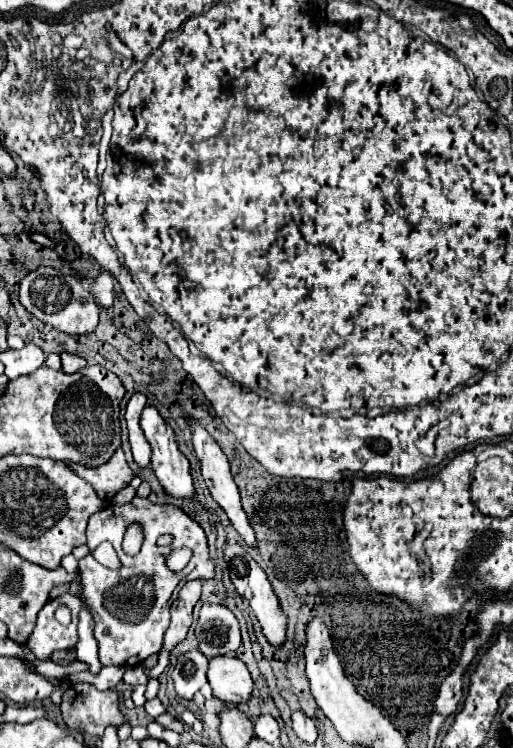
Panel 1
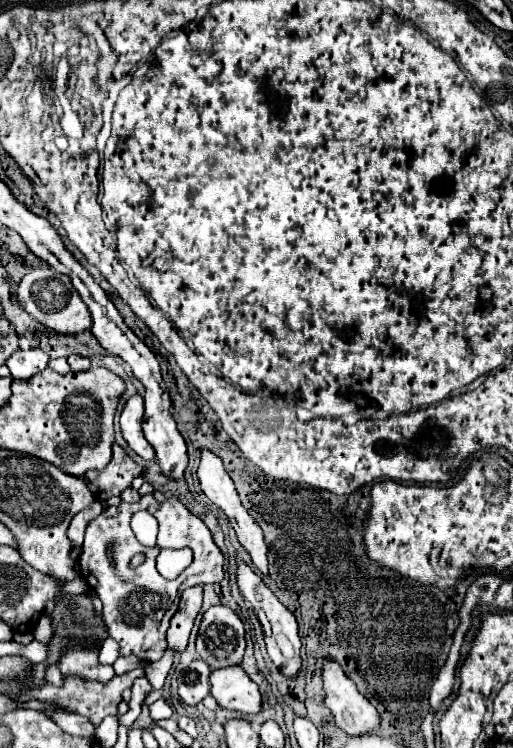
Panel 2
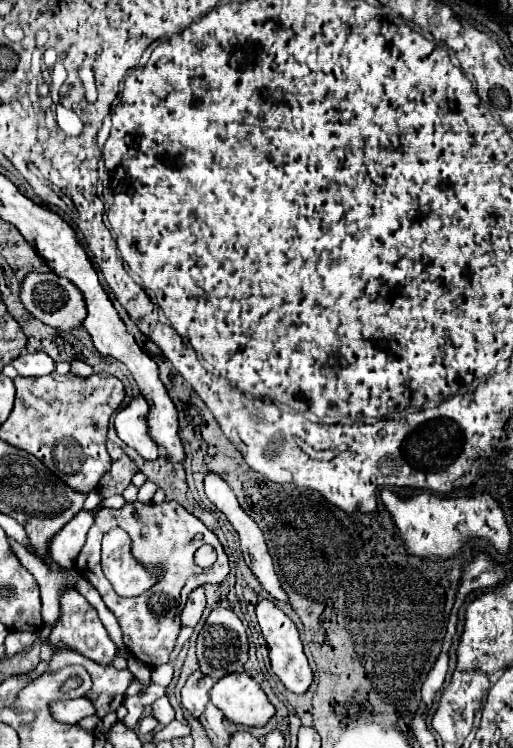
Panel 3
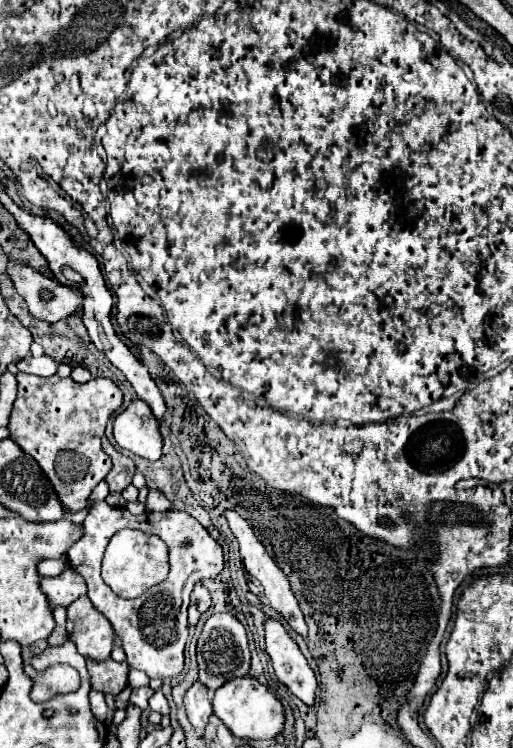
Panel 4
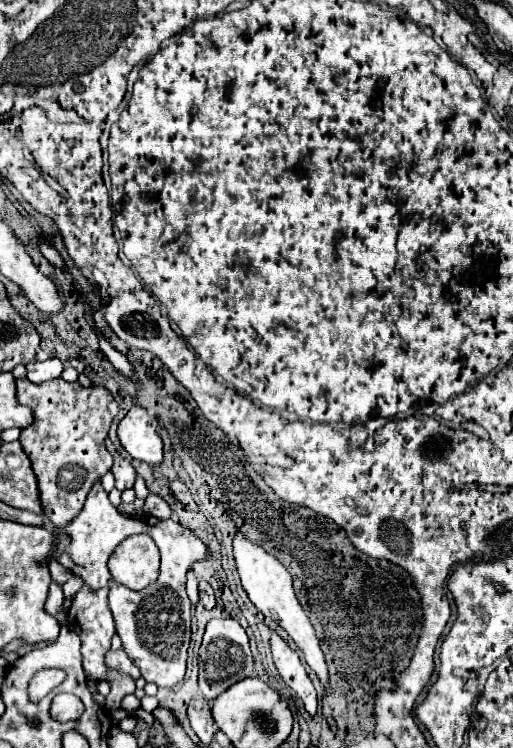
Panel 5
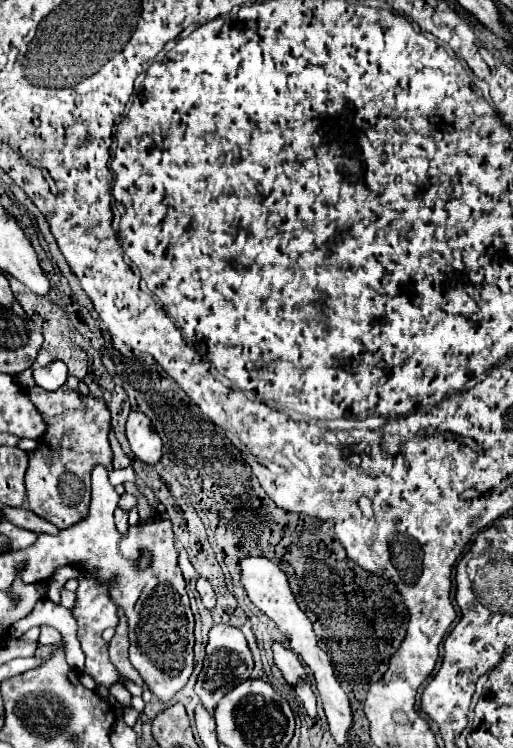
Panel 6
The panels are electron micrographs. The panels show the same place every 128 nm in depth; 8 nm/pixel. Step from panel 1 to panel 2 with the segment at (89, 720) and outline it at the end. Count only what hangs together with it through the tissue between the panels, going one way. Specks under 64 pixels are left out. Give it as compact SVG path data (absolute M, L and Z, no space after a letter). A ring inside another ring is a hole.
M138 668L138 670L132 670L132 672L126 672L122 676L114 676L112 680L108 680L106 684L98 682L98 680L86 680L86 678L80 678L80 676L64 676L64 684L62 686L54 686L50 682L44 682L40 686L34 686L34 688L26 688L26 690L20 690L18 696L10 696L14 702L28 702L28 700L46 700L46 702L56 702L60 706L64 706L66 710L70 712L76 712L76 714L82 714L86 716L92 724L100 724L104 720L104 716L108 714L118 714L118 704L122 702L122 692L126 688L132 688L132 682L134 678L142 676L144 670Z

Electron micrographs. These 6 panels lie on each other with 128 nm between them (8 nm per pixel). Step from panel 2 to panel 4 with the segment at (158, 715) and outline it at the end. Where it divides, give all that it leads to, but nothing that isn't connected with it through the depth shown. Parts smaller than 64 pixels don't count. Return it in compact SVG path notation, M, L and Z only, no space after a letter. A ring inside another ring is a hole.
M160 690L152 694L152 698L148 700L148 706L150 706L150 710L156 710L162 714L162 722L160 722L162 726L170 726L170 722L168 722L168 700L164 698L164 694Z

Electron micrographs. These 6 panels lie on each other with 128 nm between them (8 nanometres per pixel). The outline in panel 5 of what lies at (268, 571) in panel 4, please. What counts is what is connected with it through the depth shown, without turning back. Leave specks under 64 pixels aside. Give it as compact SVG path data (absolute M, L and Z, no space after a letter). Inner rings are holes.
M238 534L234 538L234 560L236 560L236 568L238 568L238 576L240 576L240 584L246 590L250 602L268 618L272 618L274 622L278 622L288 636L294 640L294 644L302 650L304 660L308 662L308 666L314 670L314 674L320 678L320 684L326 688L328 686L328 666L324 660L324 654L320 650L320 642L314 634L314 628L306 616L306 612L302 610L294 588L292 588L292 576L288 574L288 570L278 562L278 558L274 558L272 554L268 554L264 548L248 542L242 534Z

